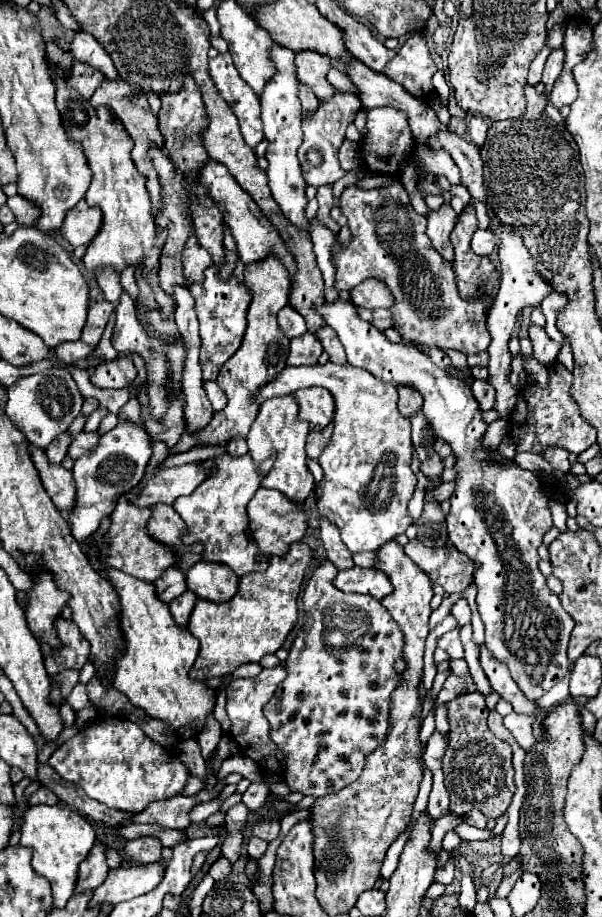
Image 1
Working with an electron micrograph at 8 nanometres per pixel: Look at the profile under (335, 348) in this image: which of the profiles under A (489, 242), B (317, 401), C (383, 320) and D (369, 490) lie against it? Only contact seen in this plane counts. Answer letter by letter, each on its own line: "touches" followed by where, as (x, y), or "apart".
A: apart
B: apart
C: apart
D: touches (338, 363)

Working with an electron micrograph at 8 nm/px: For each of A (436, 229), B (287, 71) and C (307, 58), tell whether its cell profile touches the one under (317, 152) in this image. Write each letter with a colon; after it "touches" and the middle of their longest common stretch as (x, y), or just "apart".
A: apart
B: touches (297, 155)
C: touches (328, 98)

